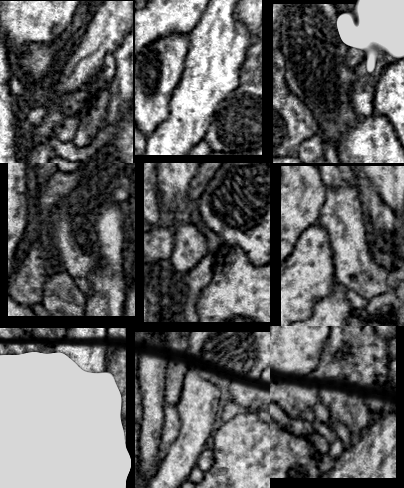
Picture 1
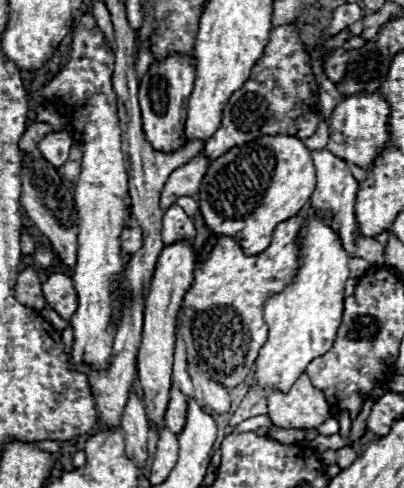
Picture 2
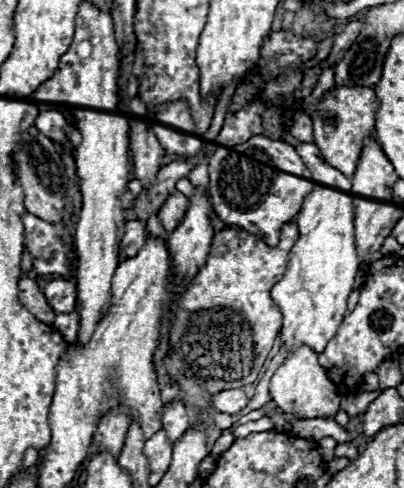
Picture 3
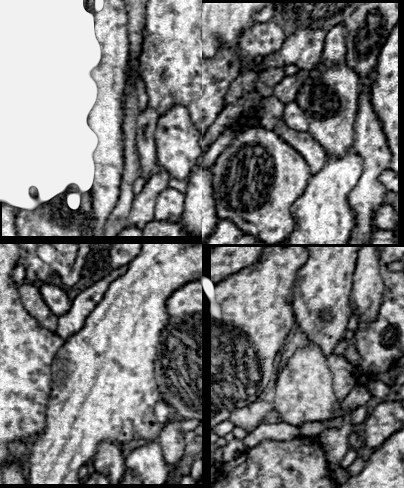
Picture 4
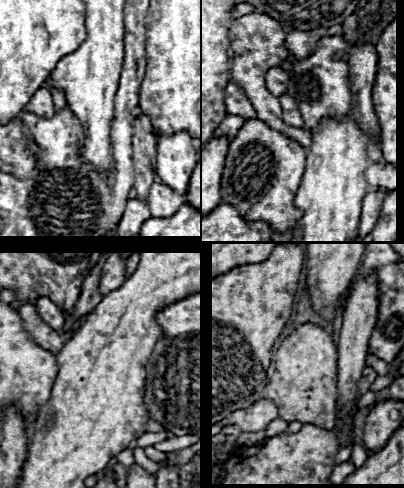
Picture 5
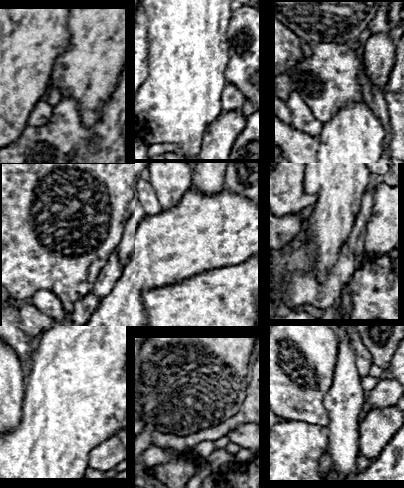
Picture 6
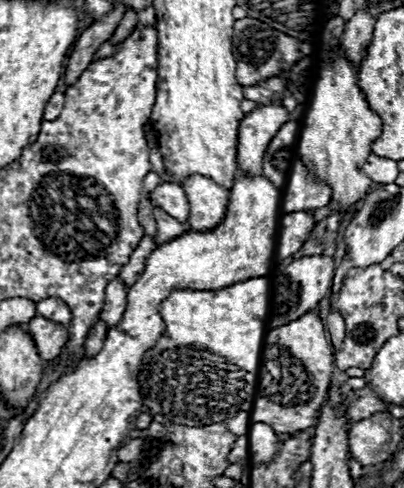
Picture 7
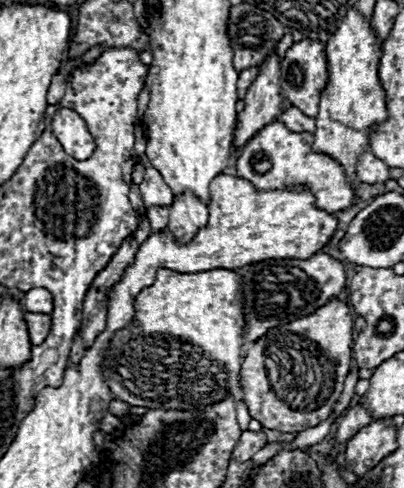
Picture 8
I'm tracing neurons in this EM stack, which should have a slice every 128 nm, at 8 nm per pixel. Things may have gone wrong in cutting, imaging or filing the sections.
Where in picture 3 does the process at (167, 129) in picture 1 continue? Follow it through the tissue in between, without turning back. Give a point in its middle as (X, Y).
(244, 3)

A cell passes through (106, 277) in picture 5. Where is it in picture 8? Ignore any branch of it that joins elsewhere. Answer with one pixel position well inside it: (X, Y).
(94, 321)

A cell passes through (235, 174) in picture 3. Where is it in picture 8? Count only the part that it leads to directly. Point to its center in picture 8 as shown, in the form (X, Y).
(274, 161)

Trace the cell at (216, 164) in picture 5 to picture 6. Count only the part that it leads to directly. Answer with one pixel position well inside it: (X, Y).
(218, 139)

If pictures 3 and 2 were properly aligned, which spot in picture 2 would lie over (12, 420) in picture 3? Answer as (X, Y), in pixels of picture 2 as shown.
(11, 413)

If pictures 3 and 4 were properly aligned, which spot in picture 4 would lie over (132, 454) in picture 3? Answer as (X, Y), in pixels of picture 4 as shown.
(130, 452)

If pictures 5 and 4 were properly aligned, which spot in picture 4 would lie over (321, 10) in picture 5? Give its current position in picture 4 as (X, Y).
(323, 15)

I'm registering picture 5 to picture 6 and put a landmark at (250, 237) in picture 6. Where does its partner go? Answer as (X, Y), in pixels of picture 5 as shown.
(252, 234)

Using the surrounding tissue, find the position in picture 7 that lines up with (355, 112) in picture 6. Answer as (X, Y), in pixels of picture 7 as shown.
(333, 109)

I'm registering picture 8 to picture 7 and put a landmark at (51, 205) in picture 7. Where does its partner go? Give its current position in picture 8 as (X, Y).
(50, 193)

